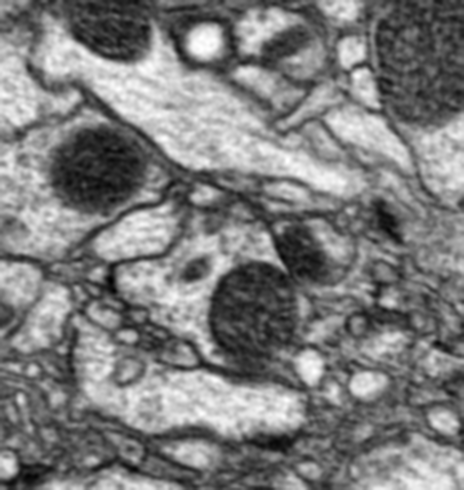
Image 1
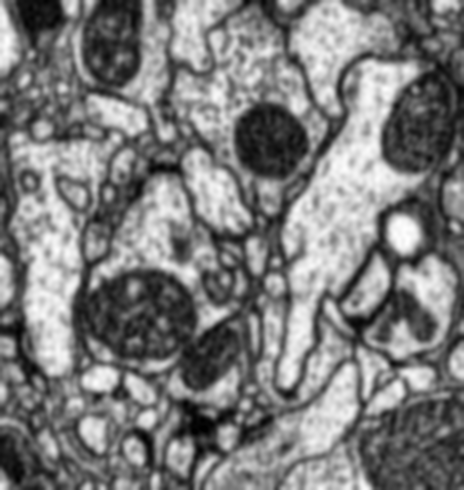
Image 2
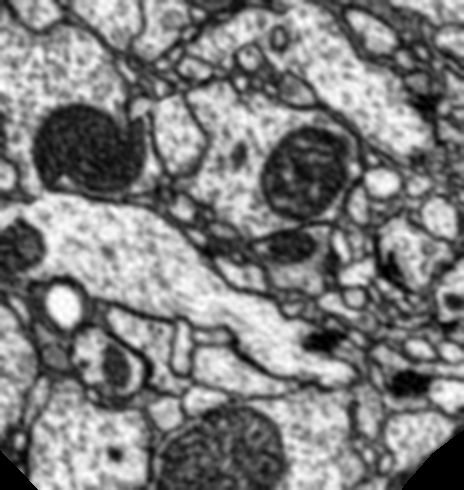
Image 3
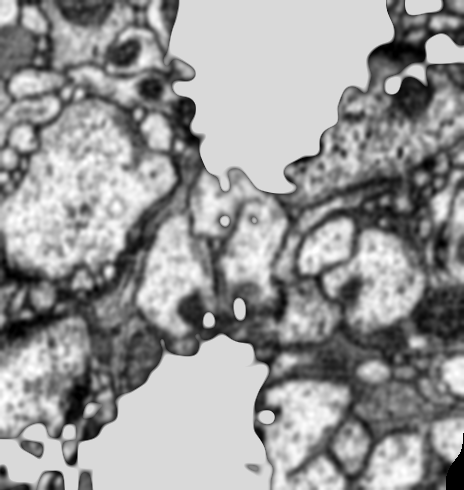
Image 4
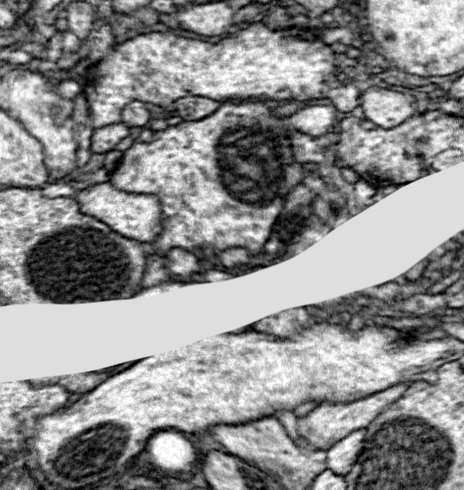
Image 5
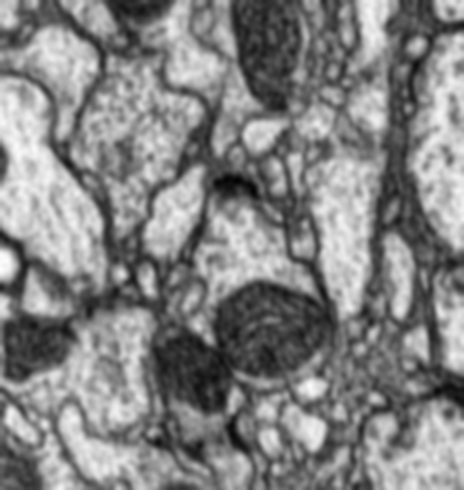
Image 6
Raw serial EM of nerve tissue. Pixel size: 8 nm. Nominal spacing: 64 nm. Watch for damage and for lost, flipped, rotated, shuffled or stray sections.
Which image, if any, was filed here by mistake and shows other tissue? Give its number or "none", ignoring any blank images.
4

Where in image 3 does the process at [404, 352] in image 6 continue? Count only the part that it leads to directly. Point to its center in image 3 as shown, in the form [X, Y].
[461, 92]

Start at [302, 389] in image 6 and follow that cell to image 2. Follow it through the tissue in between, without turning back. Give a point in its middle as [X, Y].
[100, 379]

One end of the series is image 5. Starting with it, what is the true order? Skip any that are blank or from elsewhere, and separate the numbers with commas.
5, 3, 1, 2, 6

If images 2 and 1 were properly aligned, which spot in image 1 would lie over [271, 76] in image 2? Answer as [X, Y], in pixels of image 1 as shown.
[34, 159]

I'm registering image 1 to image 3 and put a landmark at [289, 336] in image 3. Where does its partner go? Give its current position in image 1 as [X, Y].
[367, 196]

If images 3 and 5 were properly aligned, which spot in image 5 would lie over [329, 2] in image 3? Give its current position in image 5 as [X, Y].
[161, 24]

